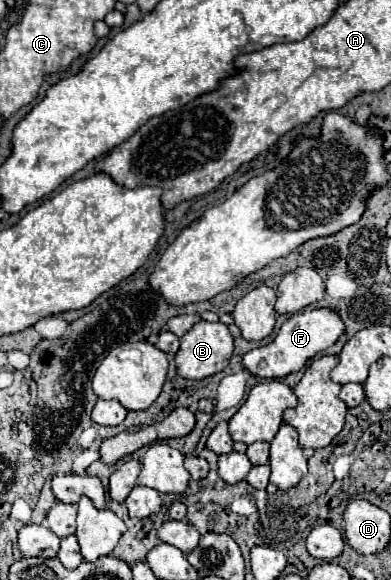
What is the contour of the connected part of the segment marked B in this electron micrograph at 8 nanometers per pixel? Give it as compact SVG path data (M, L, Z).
M200 321L186 335L180 337L180 349L176 353L178 375L184 379L204 379L208 375L220 373L228 367L232 351L234 351L234 339L232 339L232 335L224 323Z

